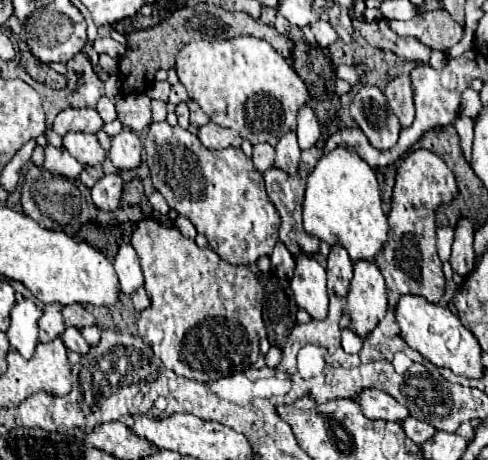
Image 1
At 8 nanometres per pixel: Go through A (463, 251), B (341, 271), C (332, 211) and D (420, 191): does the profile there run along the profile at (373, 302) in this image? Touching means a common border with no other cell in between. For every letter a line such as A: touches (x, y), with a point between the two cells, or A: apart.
A: apart
B: touches (352, 278)
C: touches (364, 258)
D: touches (385, 282)

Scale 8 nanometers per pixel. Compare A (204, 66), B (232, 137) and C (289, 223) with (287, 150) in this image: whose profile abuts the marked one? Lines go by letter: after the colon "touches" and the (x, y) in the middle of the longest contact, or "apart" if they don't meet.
A: touches (282, 136)
B: apart
C: touches (289, 172)

